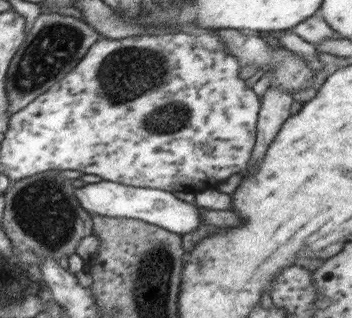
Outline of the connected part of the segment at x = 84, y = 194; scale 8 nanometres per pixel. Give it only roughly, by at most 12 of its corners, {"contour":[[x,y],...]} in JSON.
{"contour":[[107,180],[76,188],[94,217],[130,218],[180,235],[201,207],[172,192]]}

